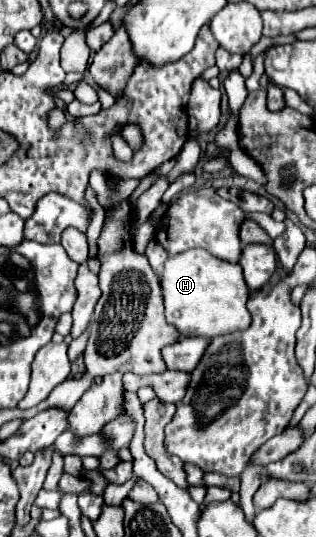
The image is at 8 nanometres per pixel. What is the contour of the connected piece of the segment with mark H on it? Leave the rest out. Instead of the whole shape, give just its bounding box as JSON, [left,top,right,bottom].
[162,249,252,339]

